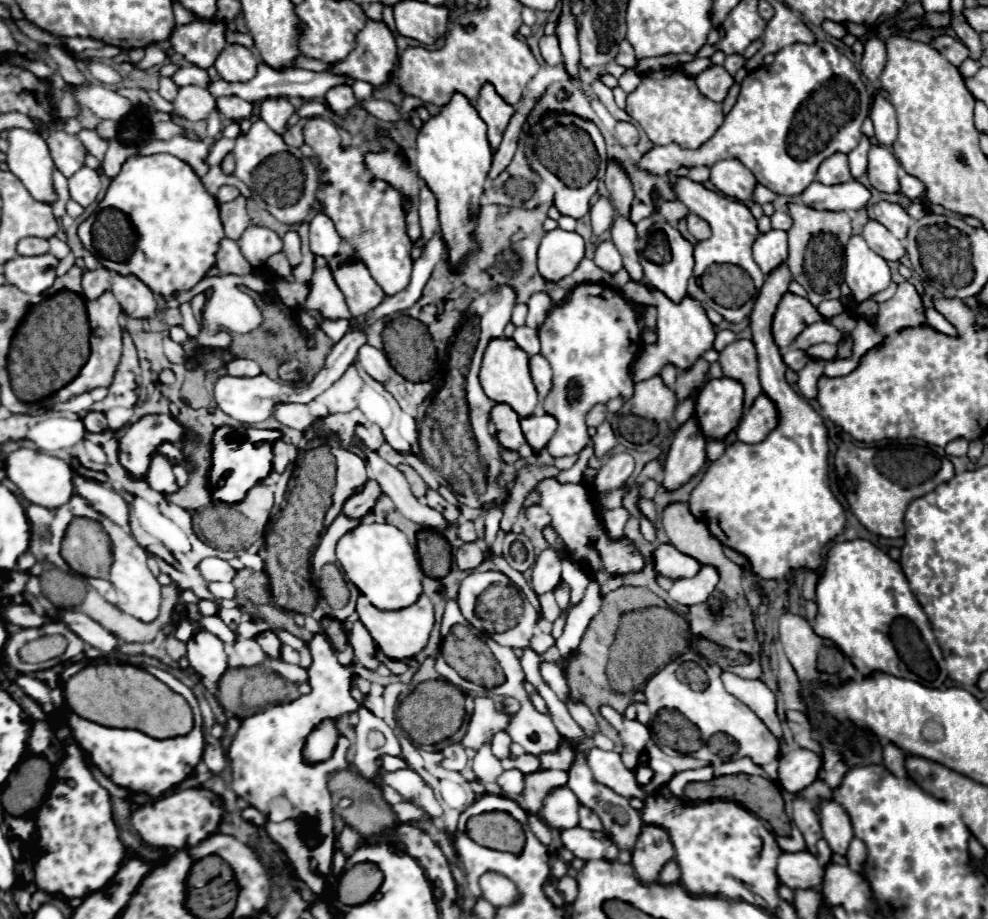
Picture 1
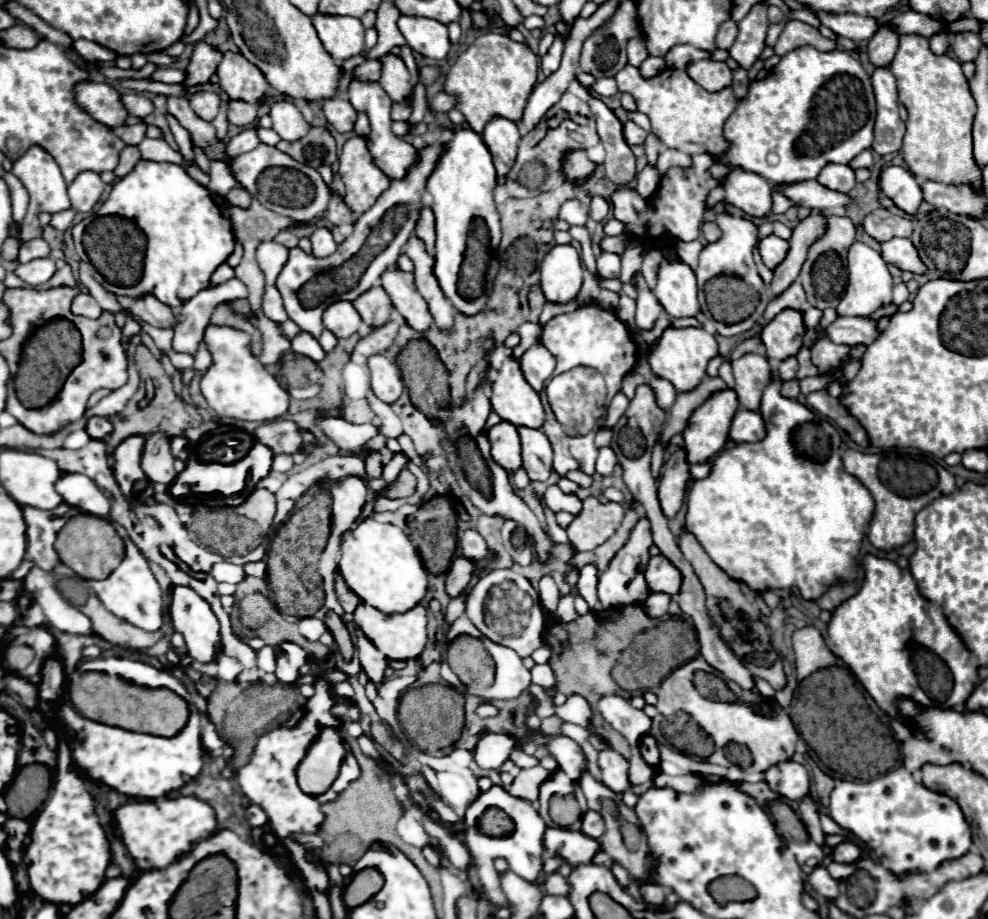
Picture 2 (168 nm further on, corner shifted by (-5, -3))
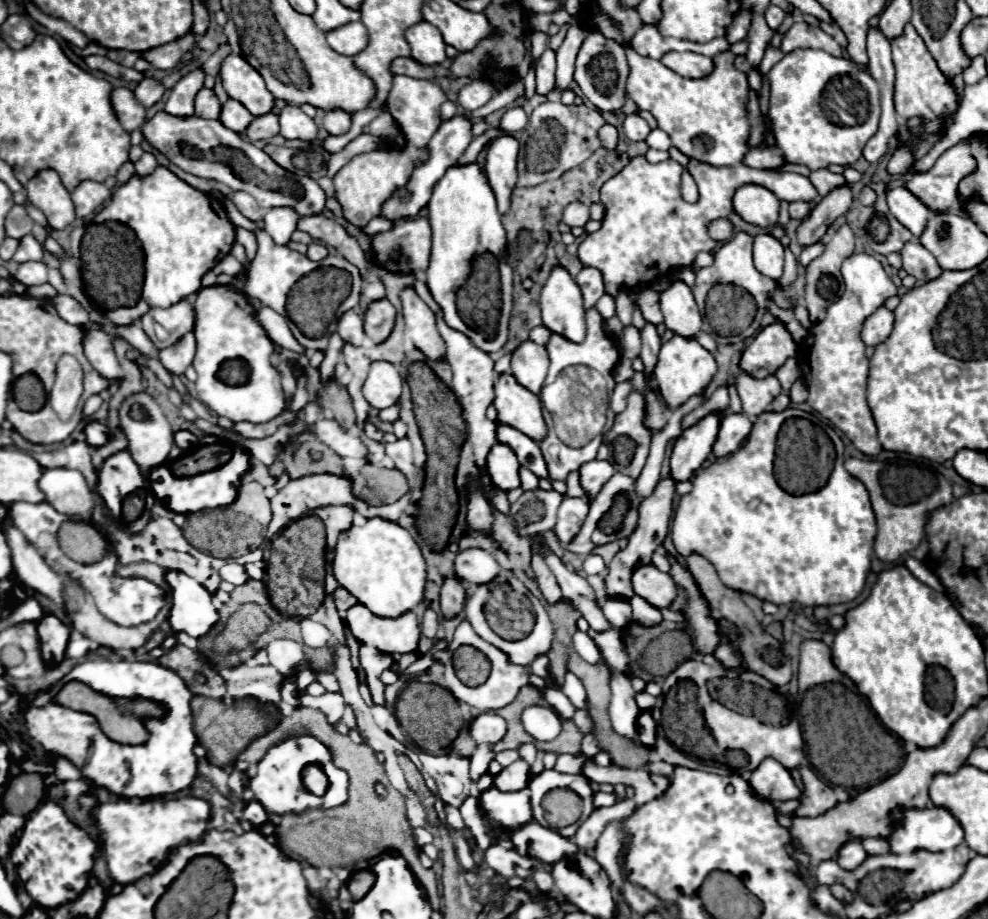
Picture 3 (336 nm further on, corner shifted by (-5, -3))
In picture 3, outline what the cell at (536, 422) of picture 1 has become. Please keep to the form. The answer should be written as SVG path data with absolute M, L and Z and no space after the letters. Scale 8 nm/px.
M507 424L497 426L497 440L507 444L517 454L521 466L529 468L537 478L547 478L545 458L535 440L531 440L529 436L525 436L523 432L519 432L517 428L507 426Z

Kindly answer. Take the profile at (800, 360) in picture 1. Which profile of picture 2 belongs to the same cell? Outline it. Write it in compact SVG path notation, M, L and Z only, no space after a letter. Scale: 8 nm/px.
M791 356L791 358L787 358L787 360L783 360L783 362L777 364L777 374L779 374L781 380L793 380L795 374L797 374L797 368L799 368L797 358Z

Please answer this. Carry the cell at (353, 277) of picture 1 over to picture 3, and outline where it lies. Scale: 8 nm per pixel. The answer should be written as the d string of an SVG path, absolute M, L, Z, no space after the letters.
M387 298L373 300L367 304L367 310L363 312L363 324L365 324L365 334L373 342L383 342L395 324L395 308Z

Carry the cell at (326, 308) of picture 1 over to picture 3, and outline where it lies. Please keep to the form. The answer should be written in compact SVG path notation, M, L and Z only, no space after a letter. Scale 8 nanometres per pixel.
M347 310L347 312L337 320L337 334L343 338L343 342L361 344L363 338L365 338L361 316L359 316L355 310Z

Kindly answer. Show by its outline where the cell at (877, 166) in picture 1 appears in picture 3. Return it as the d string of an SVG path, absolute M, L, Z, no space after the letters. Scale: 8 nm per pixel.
M905 186L893 188L887 192L887 204L891 214L913 232L913 236L919 236L925 228L927 218L931 216L931 210Z

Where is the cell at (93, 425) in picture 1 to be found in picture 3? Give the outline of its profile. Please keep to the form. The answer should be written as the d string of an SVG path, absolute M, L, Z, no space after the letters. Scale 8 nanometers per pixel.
M91 420L87 426L85 426L85 436L87 436L87 442L95 448L103 446L107 440L109 440L109 428L103 424L103 422L97 422L97 420Z

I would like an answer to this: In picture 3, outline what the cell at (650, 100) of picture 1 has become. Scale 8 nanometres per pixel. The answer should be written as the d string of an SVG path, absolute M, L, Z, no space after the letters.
M625 48L627 52L627 60L629 60L629 78L627 78L627 96L637 104L637 108L649 110L659 128L663 132L669 134L671 142L675 148L679 148L685 156L695 158L699 162L711 164L711 166L737 166L745 152L749 150L747 140L749 140L749 122L747 122L747 92L749 92L749 84L747 84L747 76L743 72L739 72L733 64L735 54L721 52L721 56L715 56L715 70L707 76L707 78L683 78L677 72L669 70L667 66L663 66L659 60L653 58L643 58L639 54L635 54L631 48Z

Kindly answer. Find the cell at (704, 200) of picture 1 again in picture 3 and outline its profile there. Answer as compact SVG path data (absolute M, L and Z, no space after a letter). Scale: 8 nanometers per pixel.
M737 232L729 242L721 244L721 248L717 248L717 250L713 252L713 258L715 258L713 264L711 264L709 268L701 268L701 270L697 272L697 280L695 280L695 284L693 284L691 290L693 290L695 302L699 304L700 312L704 313L704 303L707 292L709 292L709 288L711 288L713 284L723 282L723 284L735 284L735 286L747 288L747 290L753 294L753 298L757 300L757 306L759 306L759 316L755 318L755 322L753 322L753 326L751 326L751 334L755 334L755 332L759 330L759 320L761 320L761 316L763 316L763 312L765 312L765 306L767 306L767 300L769 300L767 296L769 296L769 292L775 288L775 282L773 282L771 278L763 276L763 274L753 266L751 248L753 248L753 238L751 238L747 232Z

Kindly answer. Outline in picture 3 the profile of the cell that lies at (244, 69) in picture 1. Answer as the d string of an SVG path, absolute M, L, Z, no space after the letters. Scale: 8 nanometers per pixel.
M229 54L221 64L221 80L229 98L241 102L253 116L271 112L273 94L265 88L261 74L241 56Z

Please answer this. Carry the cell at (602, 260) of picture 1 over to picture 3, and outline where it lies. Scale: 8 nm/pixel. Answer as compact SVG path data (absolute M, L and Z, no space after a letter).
M585 266L579 276L575 278L579 288L581 288L583 296L583 306L585 309L590 309L597 304L597 300L603 296L605 292L605 286L603 286L603 278L601 278L601 272L597 268L591 268L591 266Z

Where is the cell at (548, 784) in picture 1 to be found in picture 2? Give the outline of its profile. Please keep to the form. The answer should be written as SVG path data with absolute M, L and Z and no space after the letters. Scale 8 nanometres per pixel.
M533 766L533 768L521 768L507 792L511 792L517 798L523 798L527 802L537 802L537 790L539 784L551 778L553 774L547 772L543 766Z

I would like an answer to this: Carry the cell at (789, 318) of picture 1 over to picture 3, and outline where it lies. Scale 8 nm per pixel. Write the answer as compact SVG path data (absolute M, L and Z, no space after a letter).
M783 322L765 326L741 356L741 370L755 378L773 374L783 362L797 354L797 342Z

